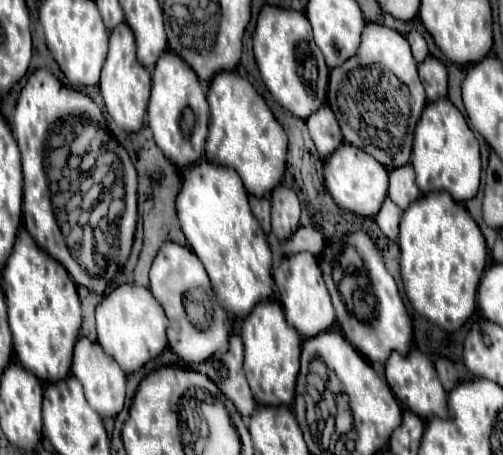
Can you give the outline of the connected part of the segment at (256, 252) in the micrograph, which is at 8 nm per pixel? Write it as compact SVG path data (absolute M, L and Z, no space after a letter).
M202 159L200 163L196 163L196 167L188 167L188 171L182 171L182 173L184 173L184 179L176 199L176 209L178 209L178 219L186 235L186 241L190 249L198 255L202 265L206 267L206 273L216 291L218 303L232 317L244 319L256 303L272 297L272 273L270 273L272 253L270 253L266 235L250 211L248 193L244 191L244 185L240 183L240 177L236 175L236 171L232 171L230 167L210 165L208 161Z

